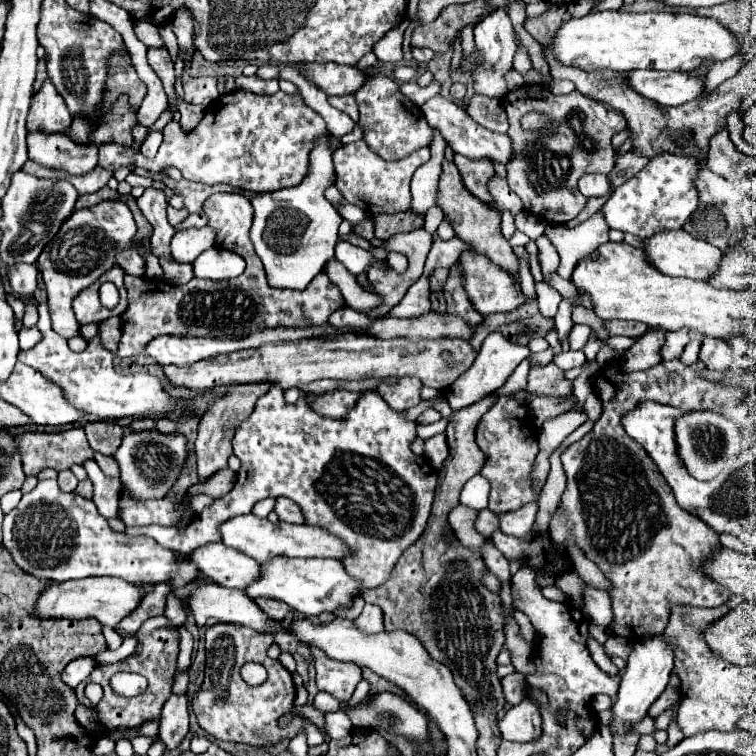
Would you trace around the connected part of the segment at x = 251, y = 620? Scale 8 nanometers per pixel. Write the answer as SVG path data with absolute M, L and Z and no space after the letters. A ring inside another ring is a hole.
M200 583L188 605L196 617L198 627L202 627L206 619L232 623L238 627L252 627L256 631L284 627L282 623L270 621L270 617L262 613L262 609L244 591L230 591L228 587L214 583Z

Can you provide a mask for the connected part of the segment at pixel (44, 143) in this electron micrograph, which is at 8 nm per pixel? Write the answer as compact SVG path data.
M34 131L28 135L28 157L46 167L84 175L98 165L98 147L76 145L68 135Z

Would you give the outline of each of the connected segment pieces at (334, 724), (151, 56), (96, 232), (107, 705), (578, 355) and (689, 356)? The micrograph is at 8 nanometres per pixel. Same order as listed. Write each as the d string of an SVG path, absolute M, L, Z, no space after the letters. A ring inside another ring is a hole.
M342 711L326 713L326 731L332 735L332 739L342 739L352 731L352 721Z
M148 49L148 65L156 71L156 75L160 77L162 85L164 85L164 91L168 95L168 101L178 107L180 101L178 101L178 95L174 93L174 63L168 55L166 49Z
M104 201L90 209L74 211L70 219L62 225L62 231L48 243L48 247L38 257L38 267L42 271L42 279L48 291L48 307L50 307L50 321L58 335L64 339L78 335L78 321L74 319L72 299L94 283L102 273L106 273L116 259L118 249L128 249L132 245L132 237L136 233L136 223L122 201Z
M164 615L160 617L150 617L148 621L144 621L136 633L136 639L138 639L138 645L136 645L136 651L126 657L124 661L99 665L86 681L82 681L74 693L76 693L76 699L80 705L84 707L90 707L90 709L96 709L98 713L98 721L100 721L100 727L102 731L112 731L112 729L136 729L140 727L142 723L146 721L152 721L152 719L158 719L160 717L160 711L162 711L162 705L164 701L172 695L172 677L174 677L174 671L176 671L176 657L178 657L178 643L180 643L180 637L178 637L178 631L170 629L168 627L168 619ZM118 671L130 671L130 673L140 673L148 679L148 689L134 697L134 699L126 699L122 695L116 695L110 687L110 677ZM88 683L98 683L102 685L104 689L104 697L98 705L92 705L86 695L84 695L84 687Z
M564 351L560 355L554 357L554 363L562 369L562 371L568 371L572 367L580 367L586 363L586 357L582 351Z
M694 335L692 341L686 345L684 353L680 355L680 363L684 363L684 365L694 365L694 363L698 361L698 347L700 347L700 343L702 343L702 337L700 337L700 335Z

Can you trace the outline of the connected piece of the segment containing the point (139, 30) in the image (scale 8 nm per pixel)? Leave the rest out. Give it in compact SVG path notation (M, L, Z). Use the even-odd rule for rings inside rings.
M134 23L134 31L146 47L166 47L158 33L158 27L154 27L150 23Z

